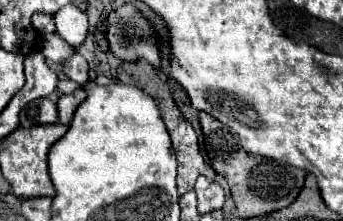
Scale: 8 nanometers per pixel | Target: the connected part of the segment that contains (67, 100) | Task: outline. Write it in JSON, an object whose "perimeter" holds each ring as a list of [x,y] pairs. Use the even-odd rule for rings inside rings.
{"perimeter":[[[77,88],[77,90],[71,92],[71,94],[63,94],[63,96],[59,98],[59,102],[57,102],[57,106],[59,106],[59,122],[69,124],[71,118],[73,118],[73,112],[77,110],[77,106],[79,106],[85,98],[87,98],[87,92],[81,90],[81,88]]]}

